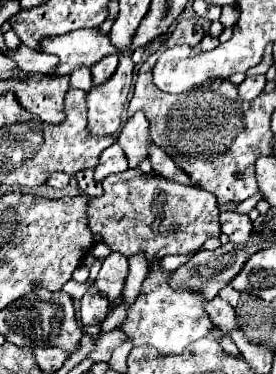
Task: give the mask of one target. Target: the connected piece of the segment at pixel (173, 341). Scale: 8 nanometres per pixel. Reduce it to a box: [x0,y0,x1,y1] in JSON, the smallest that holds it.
[119,260,243,358]

